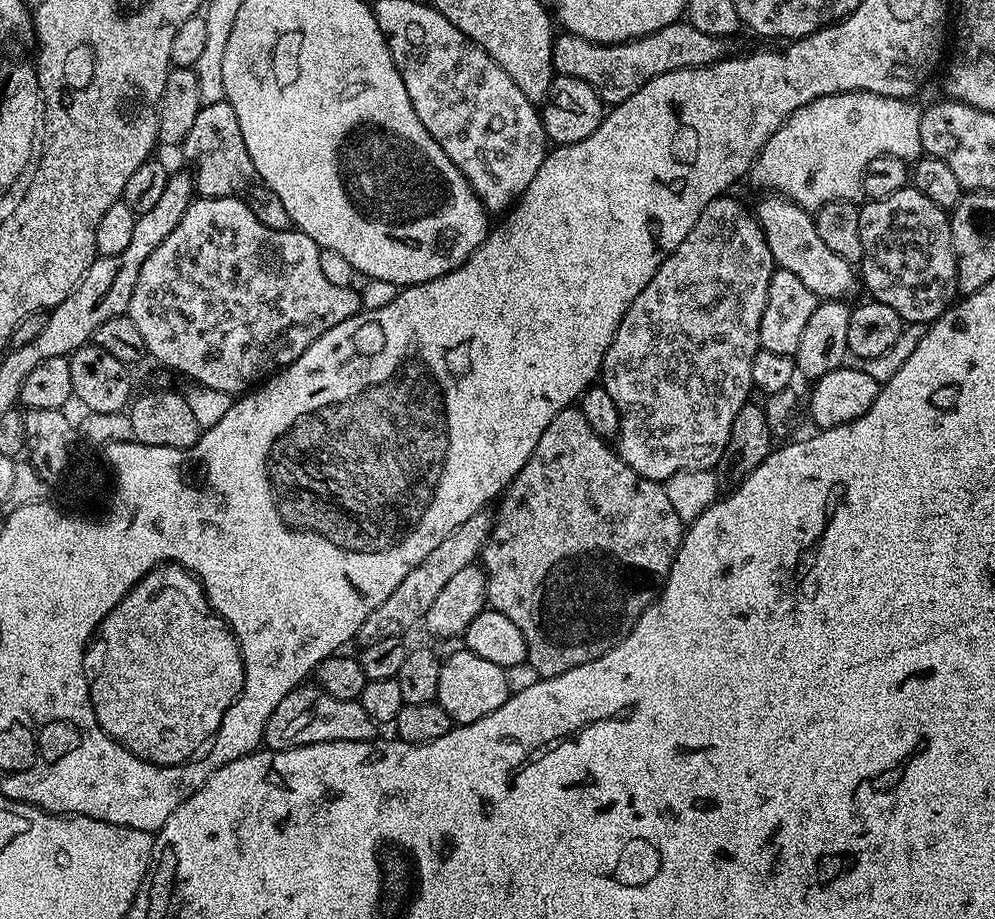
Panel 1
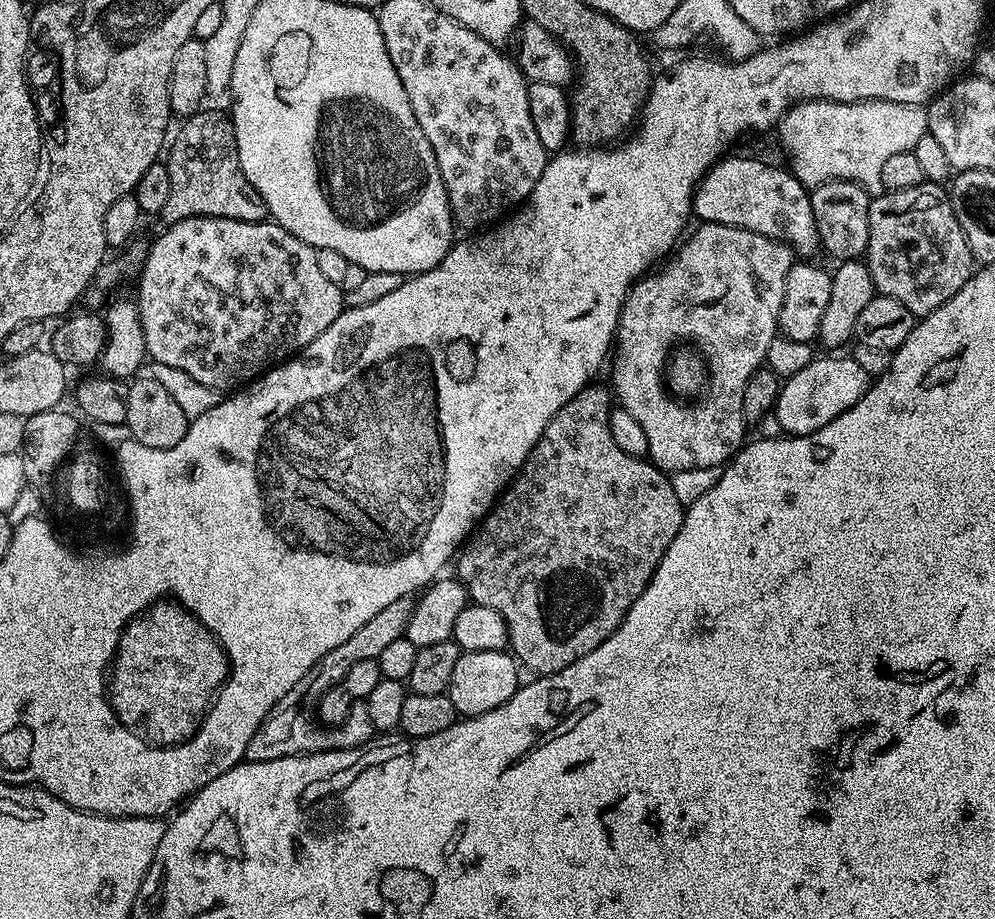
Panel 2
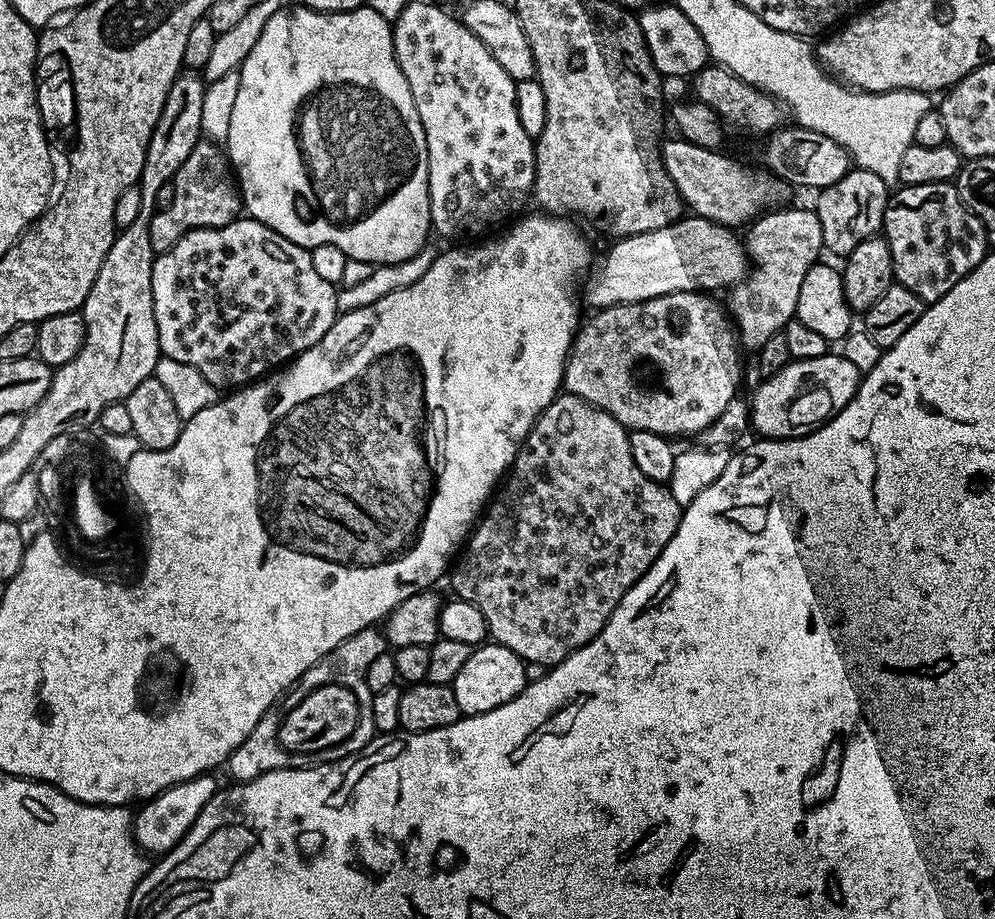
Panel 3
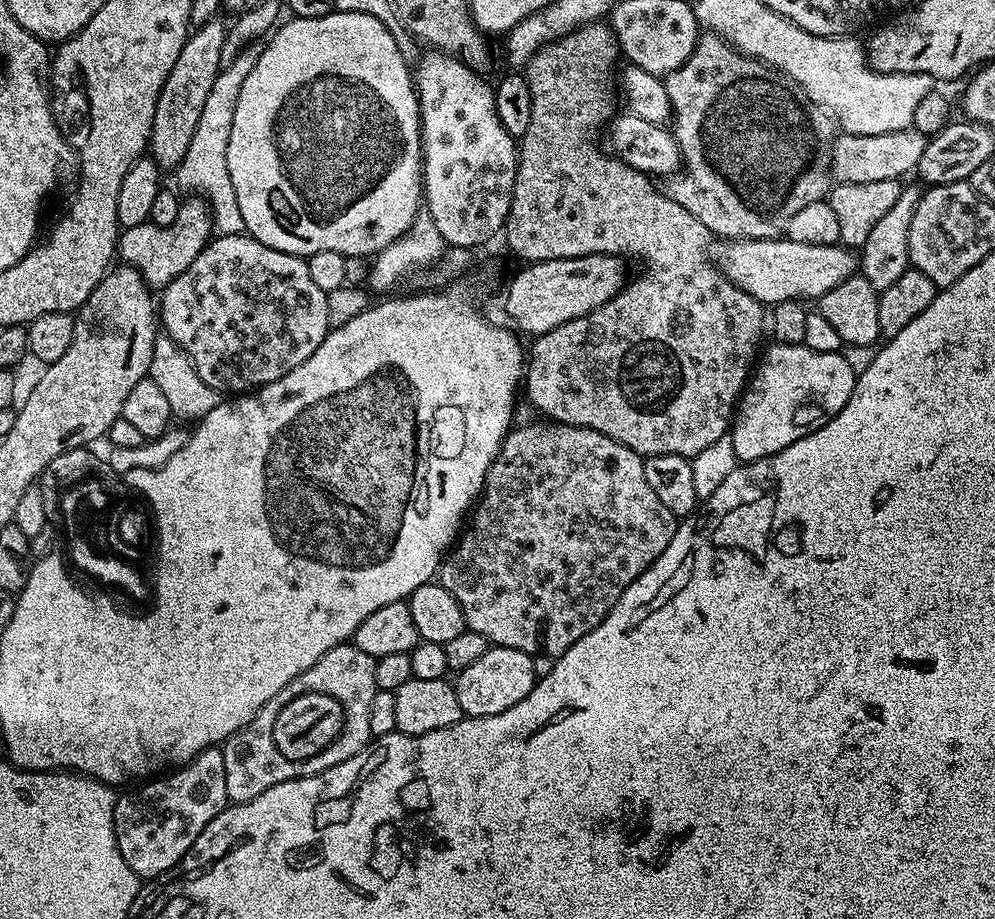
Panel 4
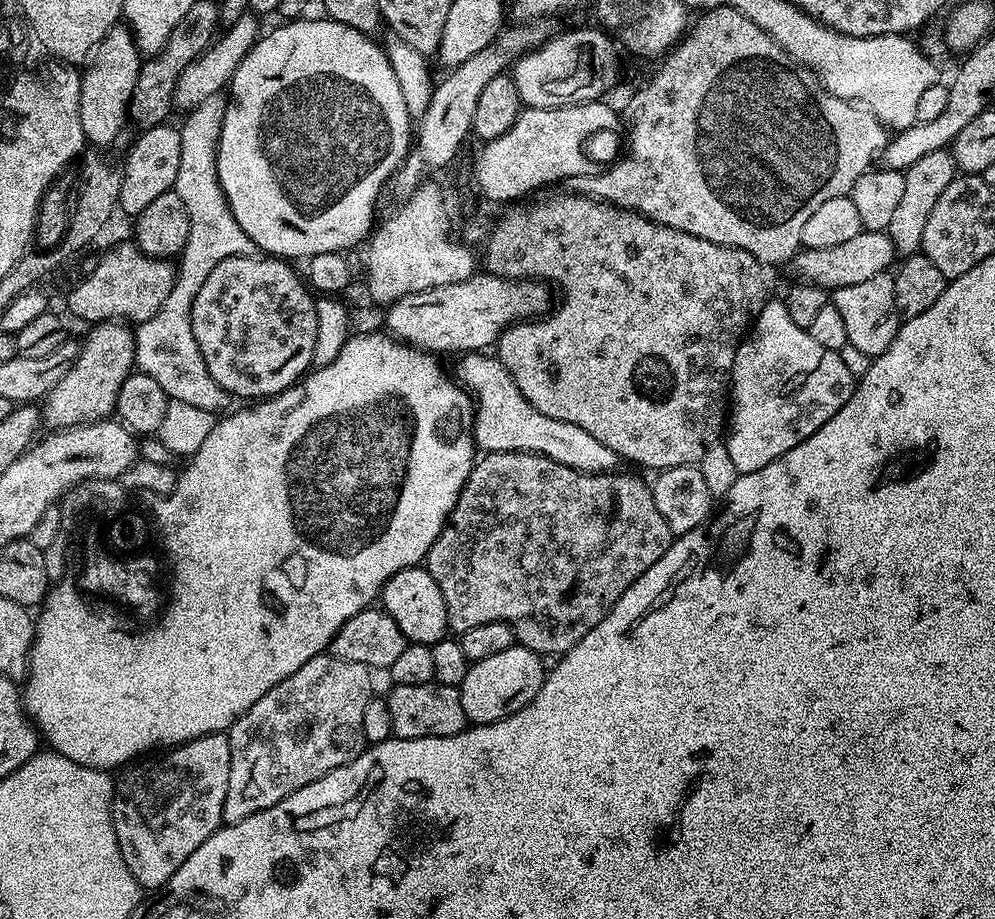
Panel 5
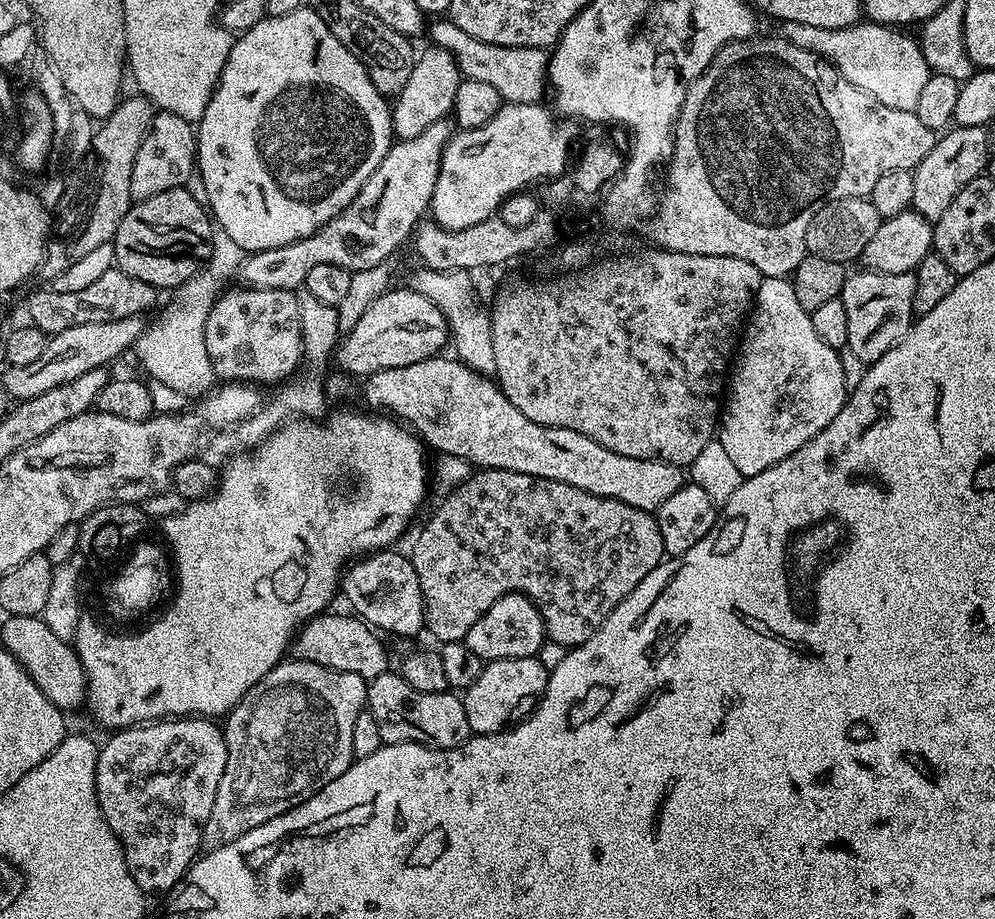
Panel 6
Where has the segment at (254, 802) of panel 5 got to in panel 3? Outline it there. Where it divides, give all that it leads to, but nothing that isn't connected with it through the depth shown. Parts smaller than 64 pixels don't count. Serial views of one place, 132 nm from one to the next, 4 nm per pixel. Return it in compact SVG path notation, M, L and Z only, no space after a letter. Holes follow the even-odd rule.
M373 626L366 630L358 630L358 634L346 638L346 642L334 646L334 650L330 650L330 654L326 654L314 666L310 666L310 670L306 670L306 674L302 674L302 678L298 678L298 682L291 684L276 700L276 703L268 707L266 714L262 714L258 726L254 726L254 730L250 730L246 742L242 742L242 746L238 746L238 750L234 750L234 754L230 754L226 771L233 776L231 779L236 782L243 782L258 778L270 770L322 766L364 751L364 747L372 741L372 737L377 735L374 726L374 710L372 709L373 692L370 690L370 686L366 686L366 670L370 670L370 662L374 662L374 658L378 658L385 650L386 641L383 631L379 627ZM327 684L346 686L358 698L360 717L354 734L350 734L350 738L338 742L338 746L330 746L326 750L318 750L314 753L301 752L299 754L288 752L282 747L278 738L280 723L284 721L285 714L294 706L298 706L298 702L302 702L302 698L306 698L306 694L310 694L318 686L326 686Z

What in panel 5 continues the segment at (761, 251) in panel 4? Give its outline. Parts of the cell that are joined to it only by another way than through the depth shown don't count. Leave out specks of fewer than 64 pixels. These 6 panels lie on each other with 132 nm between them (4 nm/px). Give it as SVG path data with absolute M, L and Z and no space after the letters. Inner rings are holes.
M862 230L858 234L854 234L854 238L842 242L842 246L805 247L796 253L794 265L796 264L796 272L800 275L797 277L801 281L835 290L842 286L854 286L857 282L867 282L869 278L874 278L874 274L889 271L897 256L896 247L892 245L892 240L887 231L870 232Z

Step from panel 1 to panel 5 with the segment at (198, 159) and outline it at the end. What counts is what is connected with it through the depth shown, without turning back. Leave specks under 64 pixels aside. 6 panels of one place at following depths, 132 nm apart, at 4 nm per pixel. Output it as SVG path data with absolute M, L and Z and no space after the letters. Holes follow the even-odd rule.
M116 244L104 257L96 261L94 270L88 272L81 284L76 284L68 292L68 308L80 320L88 320L89 325L106 320L127 322L135 326L154 318L162 310L170 290L174 290L176 268L172 260L159 260L148 256L136 245Z

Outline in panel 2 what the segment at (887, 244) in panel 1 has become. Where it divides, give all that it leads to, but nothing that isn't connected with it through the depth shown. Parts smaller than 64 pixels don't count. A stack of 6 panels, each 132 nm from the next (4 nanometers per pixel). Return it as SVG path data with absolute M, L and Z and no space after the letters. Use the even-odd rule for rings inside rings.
M925 182L910 190L885 191L875 197L870 206L866 263L877 293L902 302L902 306L918 318L929 316L938 310L938 306L942 306L942 302L954 298L954 294L958 294L958 290L962 290L972 276L974 261L966 234L962 234L962 226L958 226L958 218L954 218L951 195L941 185Z

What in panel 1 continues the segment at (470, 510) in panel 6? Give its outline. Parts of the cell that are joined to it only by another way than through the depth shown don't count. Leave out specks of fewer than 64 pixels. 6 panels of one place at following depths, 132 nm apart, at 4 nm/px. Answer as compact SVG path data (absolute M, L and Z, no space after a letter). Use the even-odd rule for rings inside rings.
M578 406L562 409L554 418L554 422L550 422L550 426L542 430L542 438L538 438L538 446L534 446L534 454L530 454L526 466L522 466L520 473L499 497L500 509L494 512L492 533L484 544L482 567L486 578L488 604L495 612L506 614L506 618L510 618L510 622L514 622L514 626L522 630L522 638L526 638L528 651L526 663L534 666L534 670L538 670L541 678L561 676L566 674L566 670L574 670L586 662L594 662L594 658L602 658L602 654L606 654L615 644L622 642L626 634L630 634L640 615L659 596L660 589L668 580L680 544L684 541L685 521L678 518L670 498L666 498L663 483L638 474L622 459L619 451L608 444L611 443L605 437L594 434L594 430L590 430L590 422L586 420L586 414L582 414Z

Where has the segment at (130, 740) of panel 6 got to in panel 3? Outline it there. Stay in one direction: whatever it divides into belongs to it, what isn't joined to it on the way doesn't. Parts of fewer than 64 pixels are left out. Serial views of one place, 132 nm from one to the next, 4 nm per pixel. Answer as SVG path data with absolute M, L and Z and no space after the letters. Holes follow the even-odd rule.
M212 774L195 776L186 782L178 782L174 786L170 786L165 792L159 792L152 800L143 801L135 809L132 821L132 830L140 851L159 858L174 846L178 846L178 842L182 842L182 838L190 830L190 826L194 826L198 814L202 814L206 802L210 802L210 798L214 798L214 794L218 790L216 778Z

